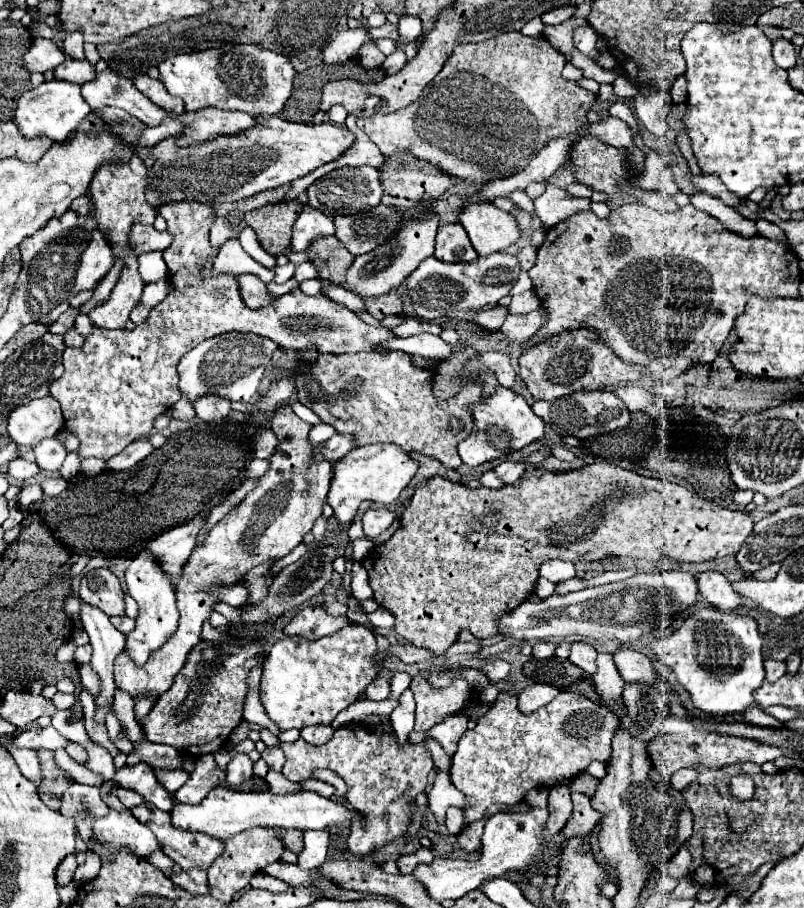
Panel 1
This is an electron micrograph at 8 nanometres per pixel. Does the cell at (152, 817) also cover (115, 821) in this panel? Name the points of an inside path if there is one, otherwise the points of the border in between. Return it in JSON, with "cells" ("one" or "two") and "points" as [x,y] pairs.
{"cells":"two","points":[[130,809],[132,816],[138,822],[144,823],[152,830],[160,843],[161,851]]}

